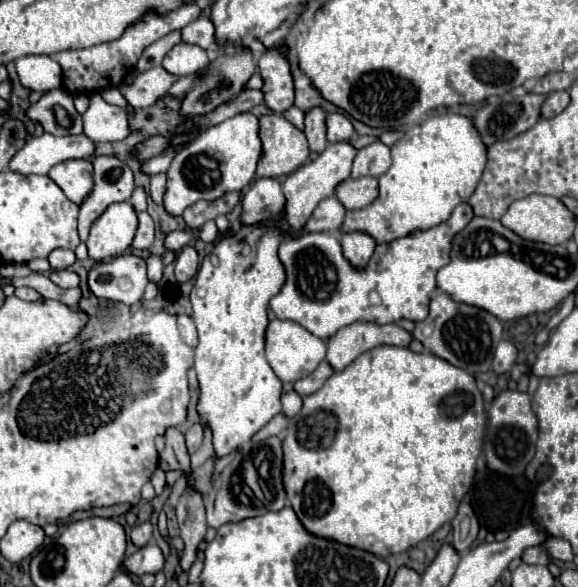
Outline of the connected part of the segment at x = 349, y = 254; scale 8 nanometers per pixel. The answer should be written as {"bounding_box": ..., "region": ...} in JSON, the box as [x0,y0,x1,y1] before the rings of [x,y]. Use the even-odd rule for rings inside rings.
{"bounding_box":[341,233,375,269],"region":[[[345,233],[341,237],[341,247],[343,247],[345,259],[355,269],[363,269],[363,267],[367,267],[369,259],[375,251],[375,241],[365,233]]]}

